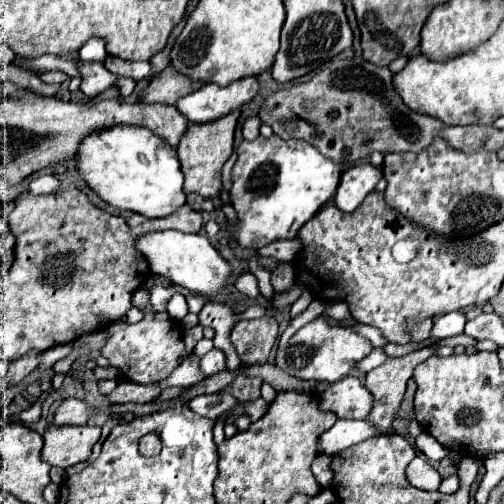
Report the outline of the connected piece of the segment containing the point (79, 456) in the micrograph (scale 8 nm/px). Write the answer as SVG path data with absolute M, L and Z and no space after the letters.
M49 426L43 436L45 444L41 458L59 468L85 462L91 456L91 450L99 436L101 426Z

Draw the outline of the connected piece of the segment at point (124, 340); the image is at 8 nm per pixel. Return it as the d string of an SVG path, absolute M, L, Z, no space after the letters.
M139 288L133 293L132 305L142 308L145 318L137 324L113 322L109 326L111 338L103 346L101 354L127 380L137 382L137 384L153 384L153 382L167 378L183 362L183 352L185 352L183 328L179 324L175 324L171 318L161 318L159 314L155 314L149 306L149 294L143 288Z

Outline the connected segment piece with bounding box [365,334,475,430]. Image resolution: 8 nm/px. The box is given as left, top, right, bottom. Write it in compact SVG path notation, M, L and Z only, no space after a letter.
M459 334L459 336L455 336L455 338L447 338L447 340L439 342L439 344L433 344L433 346L425 346L425 348L421 348L421 350L415 350L415 352L411 352L411 354L407 354L407 356L391 358L391 362L385 362L383 366L377 366L375 370L367 372L367 382L365 382L365 386L367 386L367 390L373 394L373 408L371 408L371 414L367 416L367 422L371 422L371 426L379 426L381 430L389 430L391 420L393 420L393 416L395 416L395 412L397 412L397 408L399 408L399 404L401 404L401 400L403 400L405 388L407 388L407 380L413 376L415 366L419 366L419 364L425 362L429 356L433 356L435 350L437 350L439 346L443 346L443 344L447 344L447 346L457 346L457 344L475 346L475 340L473 340L471 336L467 336L467 334Z

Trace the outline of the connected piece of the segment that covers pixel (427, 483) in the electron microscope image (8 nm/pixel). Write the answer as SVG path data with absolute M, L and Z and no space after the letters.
M415 456L411 460L411 464L405 470L405 476L419 490L437 490L439 484L441 484L439 472L427 460L423 460L421 456Z

